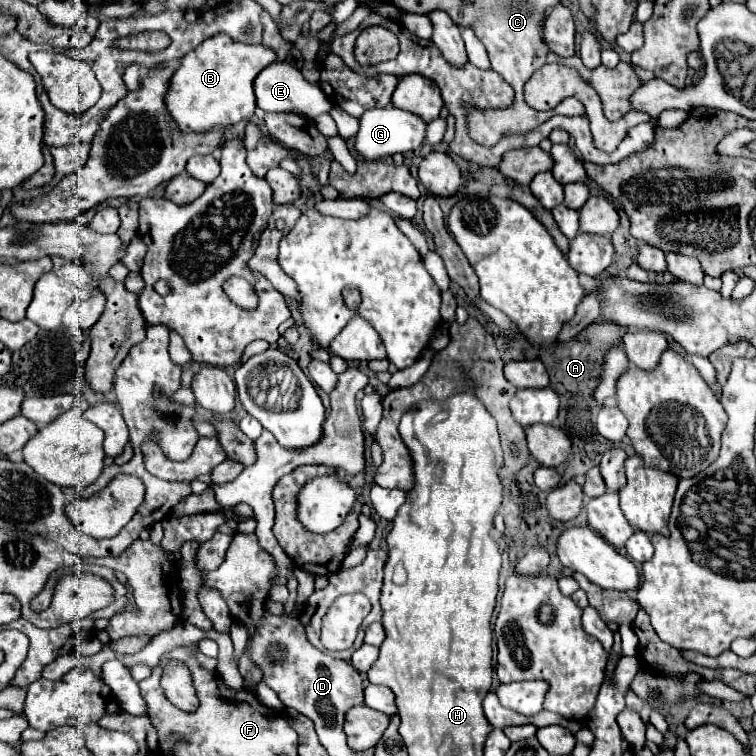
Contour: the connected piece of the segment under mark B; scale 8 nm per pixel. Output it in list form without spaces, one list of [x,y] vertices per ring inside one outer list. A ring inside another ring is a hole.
[[[225,34],[209,38],[209,42],[203,42],[197,50],[181,58],[181,64],[165,92],[165,108],[183,134],[205,134],[215,128],[229,128],[253,116],[253,80],[273,60],[275,52],[263,44],[243,46]]]

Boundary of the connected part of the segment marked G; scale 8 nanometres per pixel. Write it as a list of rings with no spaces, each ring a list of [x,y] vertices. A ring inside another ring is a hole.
[[[393,106],[389,108],[373,108],[367,110],[359,118],[359,130],[355,134],[355,152],[363,160],[383,160],[395,152],[409,152],[421,146],[425,136],[425,122],[421,118],[415,118],[415,114],[409,114],[405,110],[397,110]]]

